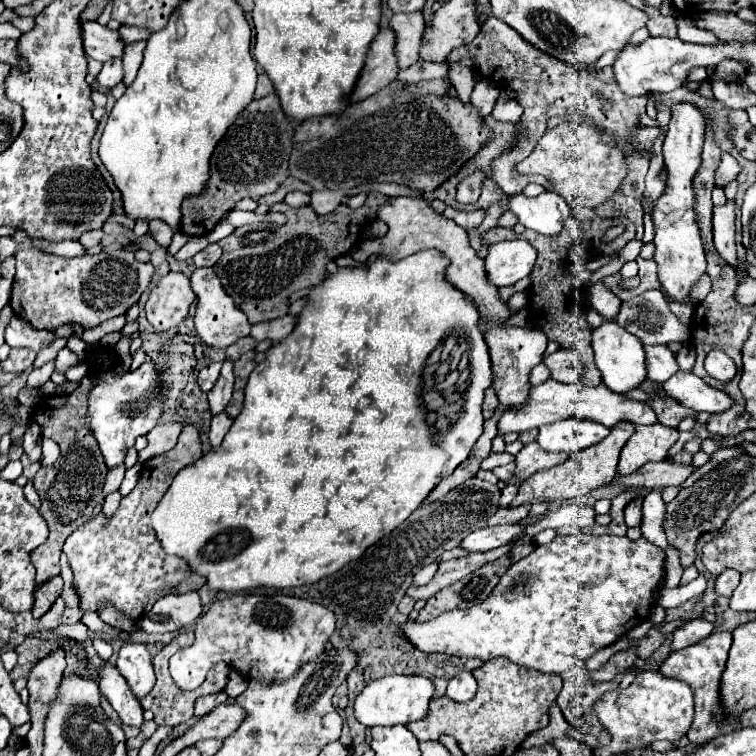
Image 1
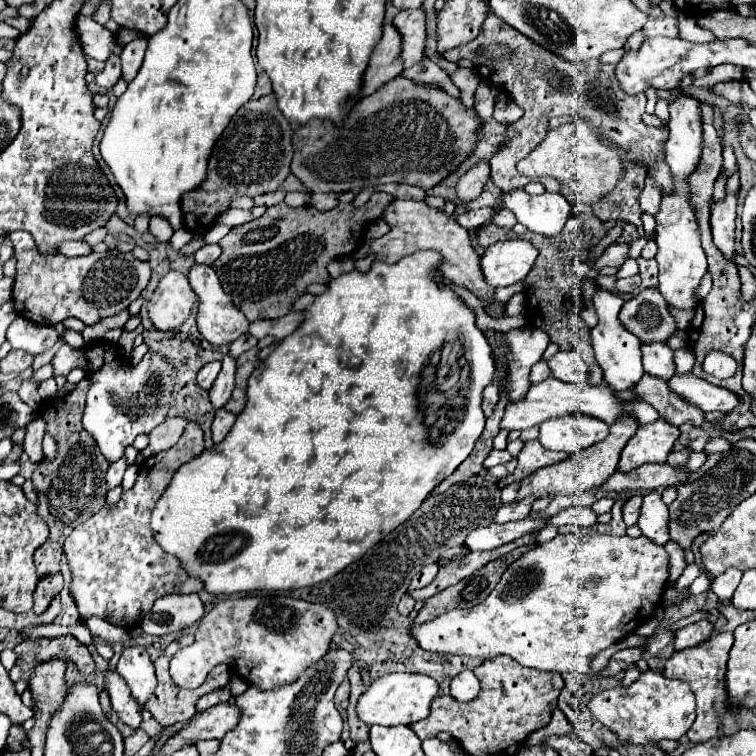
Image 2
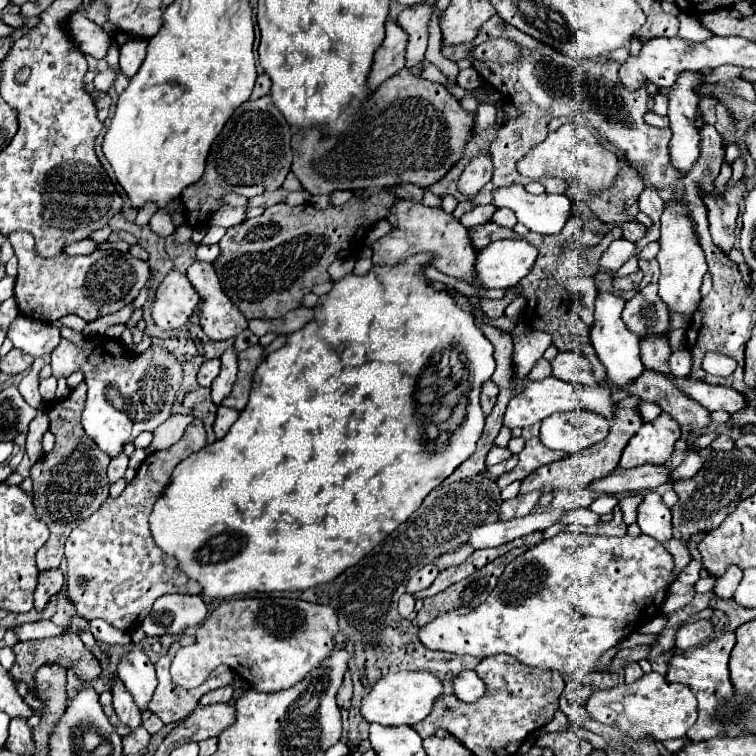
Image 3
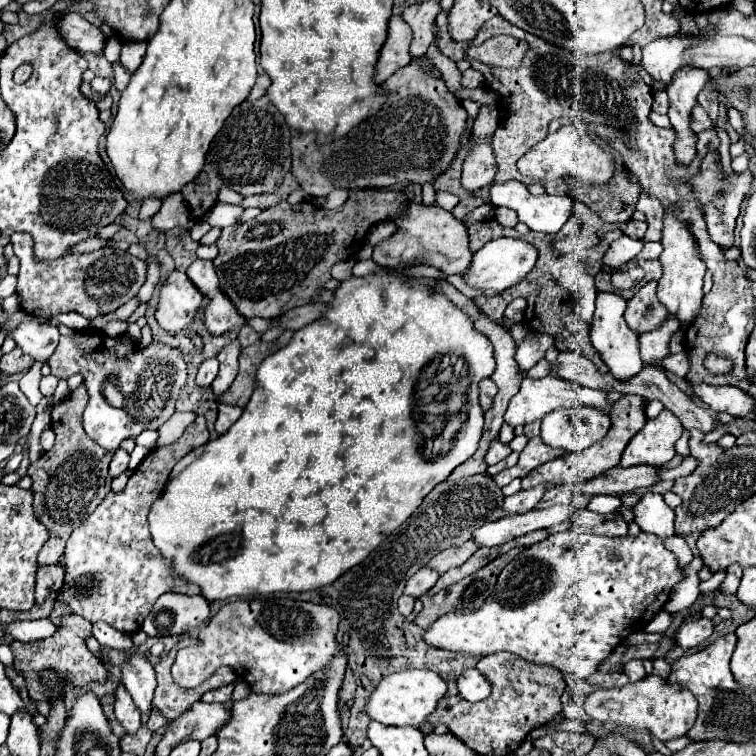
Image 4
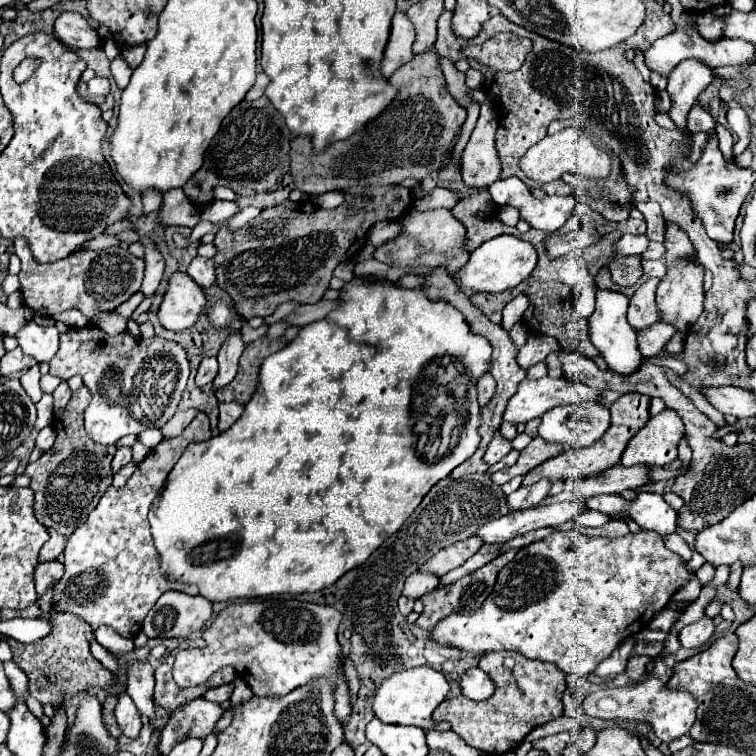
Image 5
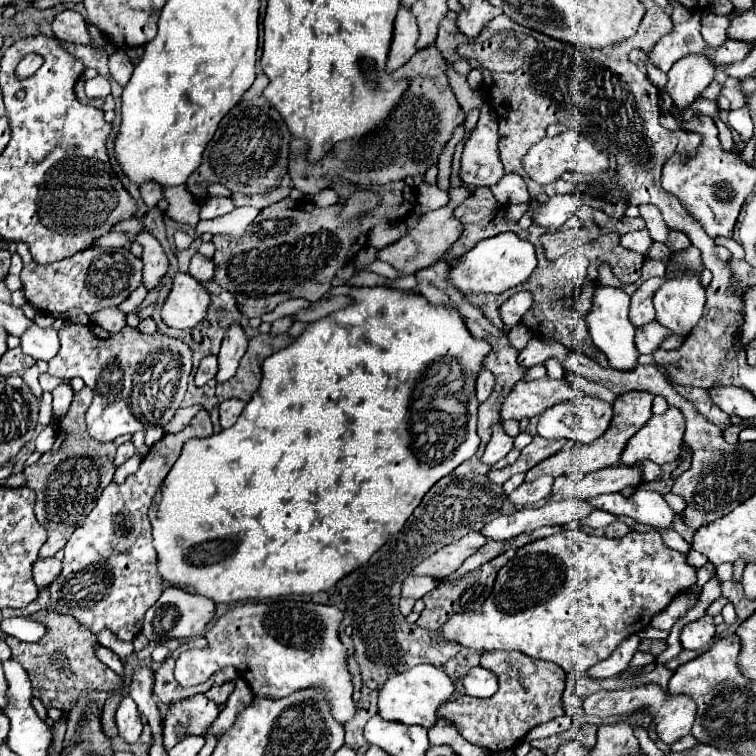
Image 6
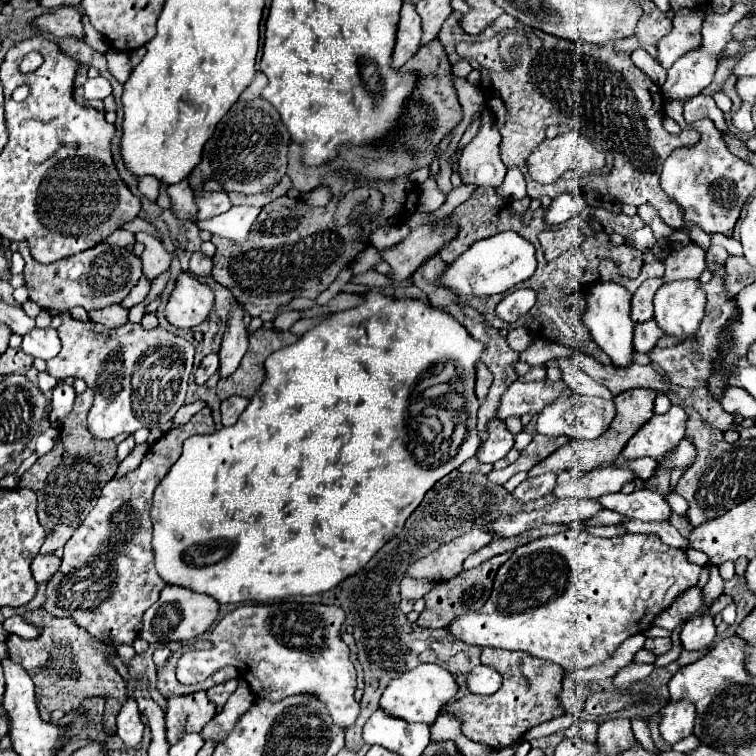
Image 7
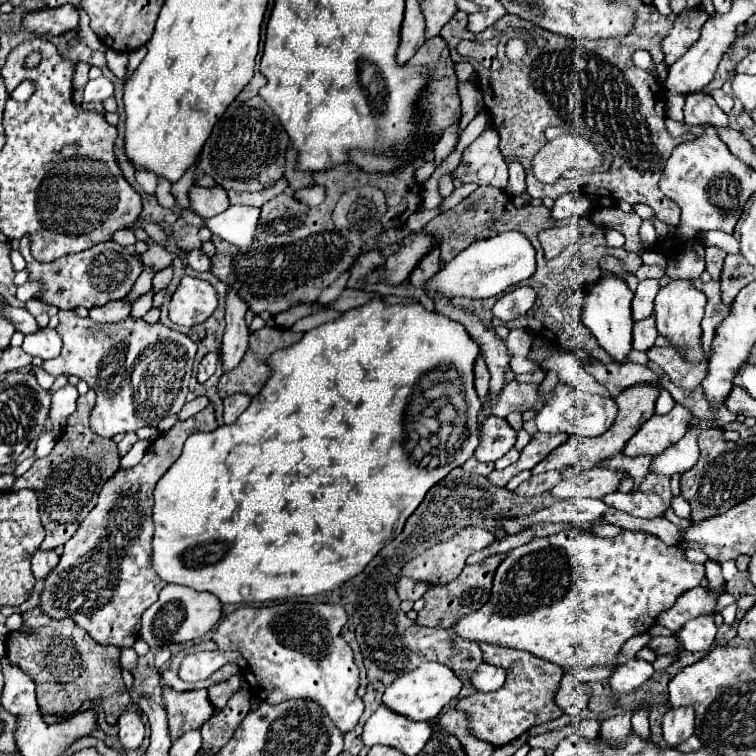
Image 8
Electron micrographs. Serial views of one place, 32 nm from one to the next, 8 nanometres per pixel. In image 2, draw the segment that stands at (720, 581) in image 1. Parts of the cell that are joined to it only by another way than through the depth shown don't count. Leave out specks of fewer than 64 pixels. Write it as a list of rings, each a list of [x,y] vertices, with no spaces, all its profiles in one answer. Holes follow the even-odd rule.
[[[728,568],[724,574],[720,574],[718,578],[714,578],[712,582],[712,590],[718,598],[726,598],[730,600],[736,586],[740,584],[740,578],[742,578],[742,572],[736,570],[736,568]]]

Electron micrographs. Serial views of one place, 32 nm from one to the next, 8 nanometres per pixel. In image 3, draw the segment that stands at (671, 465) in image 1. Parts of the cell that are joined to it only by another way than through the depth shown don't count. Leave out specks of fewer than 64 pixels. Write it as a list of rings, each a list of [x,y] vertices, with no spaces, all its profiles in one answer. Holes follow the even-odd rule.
[[[644,464],[636,466],[632,470],[620,470],[616,468],[608,478],[596,482],[596,486],[590,486],[594,492],[602,494],[622,494],[622,492],[636,492],[636,490],[654,490],[660,484],[674,482],[670,478],[670,468],[656,466],[656,464]]]

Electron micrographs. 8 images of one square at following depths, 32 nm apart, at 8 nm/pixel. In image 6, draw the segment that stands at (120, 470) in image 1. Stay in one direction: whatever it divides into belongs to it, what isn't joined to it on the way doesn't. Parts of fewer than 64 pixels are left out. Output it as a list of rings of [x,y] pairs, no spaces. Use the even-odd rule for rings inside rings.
[[[128,442],[128,444],[120,444],[118,446],[118,452],[116,452],[116,458],[114,458],[114,466],[118,468],[120,464],[124,464],[128,458],[134,456],[134,444]]]

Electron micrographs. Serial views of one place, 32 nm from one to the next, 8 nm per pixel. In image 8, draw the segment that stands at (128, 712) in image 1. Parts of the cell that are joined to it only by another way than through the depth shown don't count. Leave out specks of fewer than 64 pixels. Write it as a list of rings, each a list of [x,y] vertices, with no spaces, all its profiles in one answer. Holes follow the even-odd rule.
[[[130,702],[126,710],[118,718],[118,738],[124,746],[124,750],[136,750],[140,748],[144,740],[144,724],[138,714],[136,702]]]

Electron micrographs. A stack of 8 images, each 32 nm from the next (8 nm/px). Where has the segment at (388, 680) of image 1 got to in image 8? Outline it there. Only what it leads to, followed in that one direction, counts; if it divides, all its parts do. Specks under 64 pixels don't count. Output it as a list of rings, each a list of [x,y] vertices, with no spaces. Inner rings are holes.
[[[424,662],[416,670],[406,672],[404,676],[396,678],[386,688],[386,692],[382,696],[382,704],[386,708],[390,708],[392,712],[406,716],[408,720],[414,720],[414,722],[430,722],[430,720],[434,720],[442,712],[444,706],[450,704],[452,698],[458,696],[460,688],[462,688],[462,684],[460,684],[460,680],[456,678],[456,674],[452,670],[444,668],[438,662]]]

